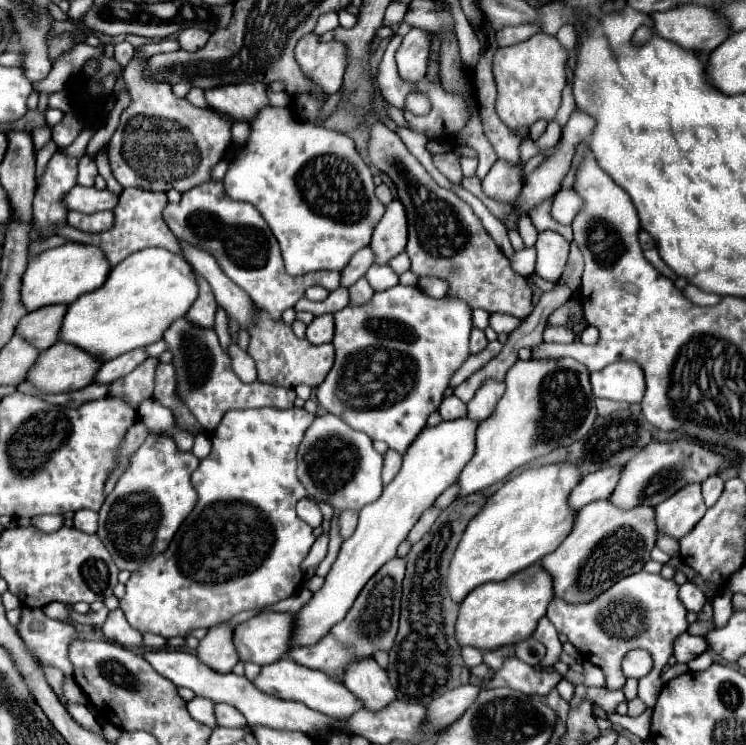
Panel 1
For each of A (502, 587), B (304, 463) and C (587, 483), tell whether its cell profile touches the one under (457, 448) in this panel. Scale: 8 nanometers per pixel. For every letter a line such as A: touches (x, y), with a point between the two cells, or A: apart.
A: apart
B: touches (375, 500)
C: apart

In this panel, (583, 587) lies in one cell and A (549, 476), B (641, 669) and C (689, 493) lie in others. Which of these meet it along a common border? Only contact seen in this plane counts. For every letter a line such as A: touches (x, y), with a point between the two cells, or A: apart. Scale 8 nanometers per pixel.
A: touches (563, 540)
B: apart
C: touches (655, 519)

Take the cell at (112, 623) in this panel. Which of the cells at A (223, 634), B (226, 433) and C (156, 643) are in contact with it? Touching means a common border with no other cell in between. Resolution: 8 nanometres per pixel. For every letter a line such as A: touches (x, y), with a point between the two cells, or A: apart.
A: apart
B: touches (129, 622)
C: touches (143, 642)

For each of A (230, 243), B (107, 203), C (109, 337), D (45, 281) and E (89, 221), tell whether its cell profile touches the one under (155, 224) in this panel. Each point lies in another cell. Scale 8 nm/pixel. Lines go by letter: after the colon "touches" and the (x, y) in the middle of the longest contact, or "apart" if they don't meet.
A: touches (166, 223)
B: touches (117, 202)
C: touches (144, 249)
D: touches (97, 247)
E: touches (93, 232)

